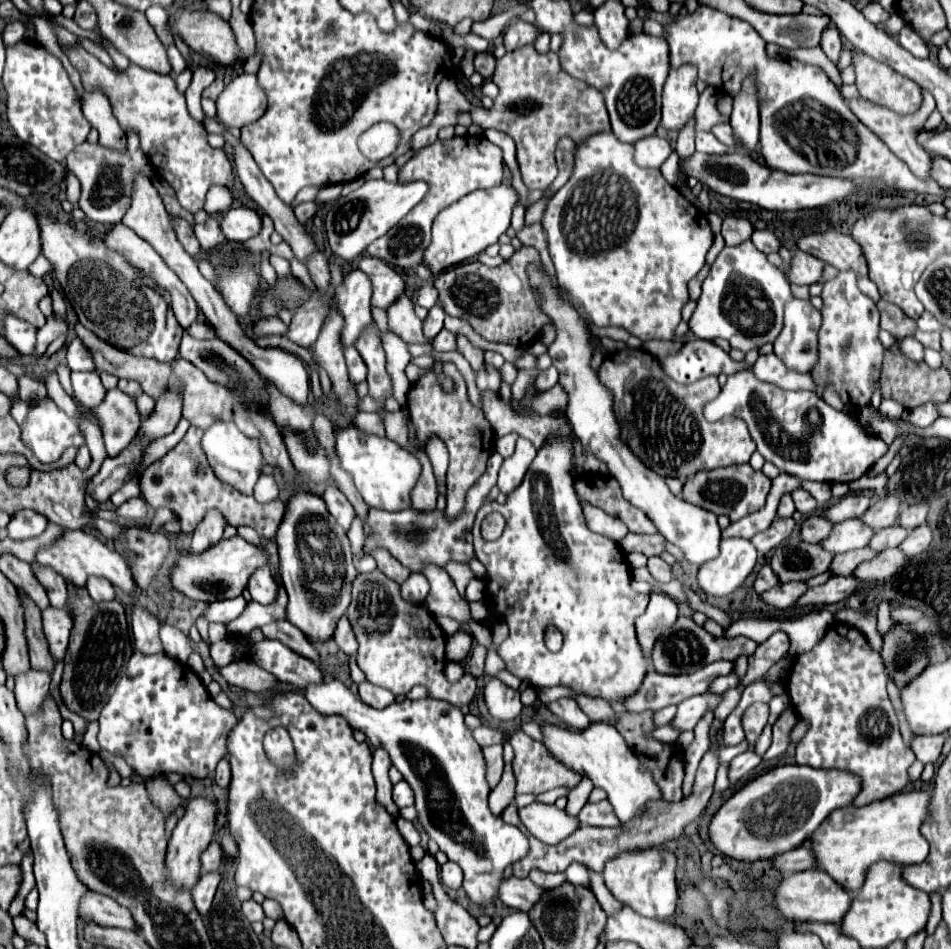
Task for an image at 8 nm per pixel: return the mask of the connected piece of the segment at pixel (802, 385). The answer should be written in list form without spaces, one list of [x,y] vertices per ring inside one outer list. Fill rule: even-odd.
[[[768,354],[768,356],[760,356],[756,360],[756,364],[752,366],[752,372],[758,380],[768,382],[768,384],[776,384],[778,388],[784,390],[818,390],[816,382],[812,380],[810,374],[798,374],[798,372],[790,372],[778,358],[776,354]]]

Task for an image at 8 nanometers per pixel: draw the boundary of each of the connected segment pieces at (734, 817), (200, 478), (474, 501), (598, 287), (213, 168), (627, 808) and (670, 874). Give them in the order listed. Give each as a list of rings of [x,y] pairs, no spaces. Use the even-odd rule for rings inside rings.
[[[780,766],[748,782],[714,814],[710,840],[716,850],[736,860],[774,858],[804,844],[814,830],[836,808],[852,806],[862,784],[858,776],[844,770],[822,770],[810,766]]]
[[[190,426],[182,442],[172,448],[164,458],[154,462],[144,470],[140,476],[138,484],[142,490],[142,498],[152,506],[152,508],[170,508],[176,512],[178,520],[182,522],[182,532],[192,534],[196,530],[196,524],[204,520],[206,512],[210,510],[220,510],[220,514],[226,516],[226,522],[232,526],[250,526],[254,528],[260,536],[272,538],[282,522],[284,516],[284,504],[282,500],[272,500],[268,504],[260,504],[254,500],[254,496],[244,496],[236,492],[230,484],[224,484],[210,468],[202,446],[200,446],[202,430],[196,426]]]
[[[494,452],[488,458],[486,472],[468,490],[466,512],[458,520],[448,522],[444,518],[444,512],[440,512],[440,510],[430,512],[430,514],[422,514],[422,512],[414,512],[412,508],[410,510],[400,510],[400,512],[386,512],[386,510],[370,508],[368,522],[374,528],[374,536],[366,540],[364,552],[370,552],[370,548],[376,548],[376,546],[386,546],[386,550],[396,560],[400,560],[404,566],[408,566],[412,572],[418,572],[424,562],[434,562],[438,566],[444,566],[450,558],[458,560],[458,562],[468,562],[468,558],[474,556],[474,550],[472,550],[474,516],[476,516],[478,508],[486,502],[486,496],[488,496],[490,488],[496,484],[496,476],[498,476],[498,470],[500,470],[502,462],[504,462],[504,458],[498,452]]]
[[[596,134],[596,136],[588,138],[584,144],[580,144],[578,146],[578,152],[576,152],[576,168],[574,168],[574,174],[554,194],[554,198],[548,202],[542,220],[544,220],[542,226],[546,230],[546,238],[548,238],[548,250],[550,250],[550,256],[554,260],[554,266],[556,266],[558,284],[568,294],[568,298],[572,300],[572,304],[576,306],[576,310],[580,314],[584,314],[592,324],[596,324],[600,328],[604,328],[604,326],[624,328],[630,334],[634,334],[636,338],[640,338],[642,342],[646,342],[646,340],[674,340],[674,330],[676,330],[676,326],[682,320],[680,318],[682,306],[690,300],[690,296],[688,296],[688,282],[706,264],[706,252],[710,250],[714,236],[712,236],[710,224],[706,220],[706,214],[700,212],[696,206],[692,206],[672,184],[668,184],[662,178],[660,170],[656,170],[656,168],[640,168],[634,162],[634,146],[632,144],[620,142],[614,134]]]
[[[80,46],[66,50],[66,56],[78,68],[86,90],[100,86],[108,94],[120,126],[124,130],[134,128],[140,134],[144,154],[150,158],[158,174],[176,190],[182,208],[188,212],[198,212],[202,210],[204,196],[212,184],[232,186],[232,166],[226,152],[222,148],[212,148],[206,142],[204,126],[188,114],[184,94],[176,90],[172,76],[162,76],[134,64],[130,64],[124,74],[116,74]],[[170,146],[178,148],[170,150]]]
[[[598,722],[590,724],[582,734],[574,730],[564,730],[556,726],[542,726],[544,730],[544,746],[556,756],[560,762],[564,762],[568,768],[576,770],[582,776],[588,776],[596,788],[606,790],[608,802],[614,808],[614,814],[620,822],[630,822],[648,802],[660,802],[662,792],[656,780],[652,780],[652,772],[640,770],[640,760],[632,754],[632,750],[624,744],[624,738],[620,732],[616,732],[614,726]]]
[[[650,848],[644,852],[628,852],[610,860],[604,868],[604,882],[612,896],[622,904],[628,904],[636,914],[668,922],[676,910],[676,856],[672,850]]]

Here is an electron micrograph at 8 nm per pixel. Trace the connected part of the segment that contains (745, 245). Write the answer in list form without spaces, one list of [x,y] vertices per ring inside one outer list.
[[[746,240],[738,246],[726,246],[718,254],[702,284],[702,296],[688,324],[698,338],[724,338],[732,348],[748,352],[776,340],[784,324],[784,304],[792,298],[784,272],[770,264],[766,254]]]

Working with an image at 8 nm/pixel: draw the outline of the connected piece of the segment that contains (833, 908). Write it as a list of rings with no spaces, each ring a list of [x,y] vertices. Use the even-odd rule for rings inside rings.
[[[820,868],[788,874],[776,890],[776,908],[786,920],[820,920],[820,922],[840,922],[852,904],[852,896],[846,888],[836,884],[836,880]]]

